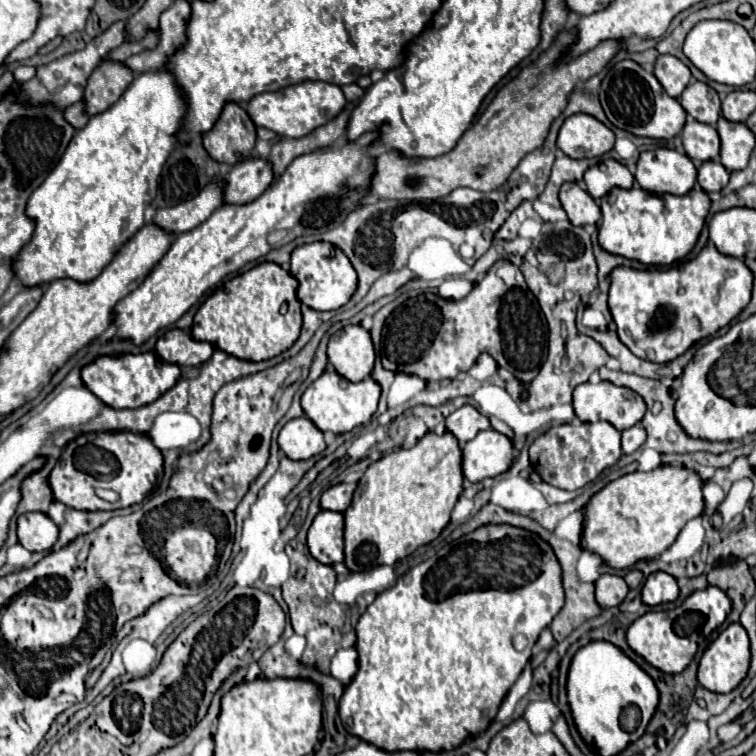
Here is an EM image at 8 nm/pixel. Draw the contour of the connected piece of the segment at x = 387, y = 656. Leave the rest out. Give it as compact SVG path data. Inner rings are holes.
M484 526L478 528L476 532L444 546L436 556L428 558L426 562L418 564L410 572L406 572L398 582L384 590L382 594L376 596L376 600L366 608L366 612L360 616L356 624L356 652L358 652L358 672L344 688L344 694L338 704L338 714L348 730L348 734L362 738L368 744L378 746L380 750L386 752L402 752L402 750L414 750L414 752L442 752L442 750L454 750L462 746L470 736L482 734L490 722L494 720L506 692L510 686L516 682L520 672L530 660L530 652L534 642L538 640L540 632L554 620L554 616L560 612L564 606L564 590L560 584L560 564L552 552L552 548L538 538L536 534L522 530L522 528L512 528L512 526ZM488 568L500 568L500 586L488 586L490 584L490 572Z

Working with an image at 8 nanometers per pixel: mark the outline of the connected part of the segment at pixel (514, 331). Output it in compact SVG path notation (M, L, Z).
M494 264L494 266L486 272L484 280L482 280L480 284L476 284L476 286L472 288L472 292L470 292L464 300L460 300L460 302L444 300L444 298L440 298L440 296L436 296L436 294L432 294L432 292L426 292L426 294L420 294L420 296L416 296L416 298L408 298L402 306L398 306L398 308L390 314L390 318L386 320L386 326L384 326L382 356L380 356L380 358L382 358L382 366L384 366L386 370L392 370L392 372L414 374L414 376L418 376L418 378L422 378L422 380L426 380L426 382L442 382L442 380L448 380L448 378L456 378L460 372L468 372L468 370L472 368L472 364L478 360L478 356L486 352L486 354L490 354L490 356L496 360L498 368L504 368L504 370L512 372L512 374L516 376L516 380L520 380L522 384L530 384L530 382L538 376L538 372L540 372L540 358L544 358L544 348L546 348L546 318L544 318L544 314L542 314L542 310L540 310L536 298L532 296L532 292L530 292L528 286L524 284L524 278L522 278L522 276L516 276L516 284L514 284L514 286L506 286L506 284L496 276L498 266L500 266L500 264Z

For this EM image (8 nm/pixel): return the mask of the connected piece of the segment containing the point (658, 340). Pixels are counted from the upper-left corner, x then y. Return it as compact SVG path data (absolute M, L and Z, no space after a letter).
M710 242L702 248L702 252L688 262L670 268L654 268L654 270L632 270L632 268L614 268L610 274L610 290L608 290L608 308L612 312L612 320L616 324L618 338L630 352L642 360L650 362L670 362L684 354L694 342L704 340L716 334L722 326L726 326L732 318L736 318L748 304L752 294L752 272L744 268L744 262L726 254L720 254L716 246Z

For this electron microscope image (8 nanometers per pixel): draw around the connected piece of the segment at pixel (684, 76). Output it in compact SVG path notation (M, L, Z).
M668 54L658 56L654 76L658 78L662 88L672 98L678 98L684 92L684 88L690 84L690 78L692 78L688 66L680 62L676 56L668 56Z

